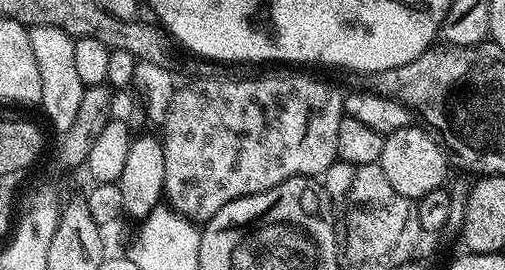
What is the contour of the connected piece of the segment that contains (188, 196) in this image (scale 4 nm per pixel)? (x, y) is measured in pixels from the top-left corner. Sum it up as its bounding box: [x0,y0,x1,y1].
[161,68,344,223]

